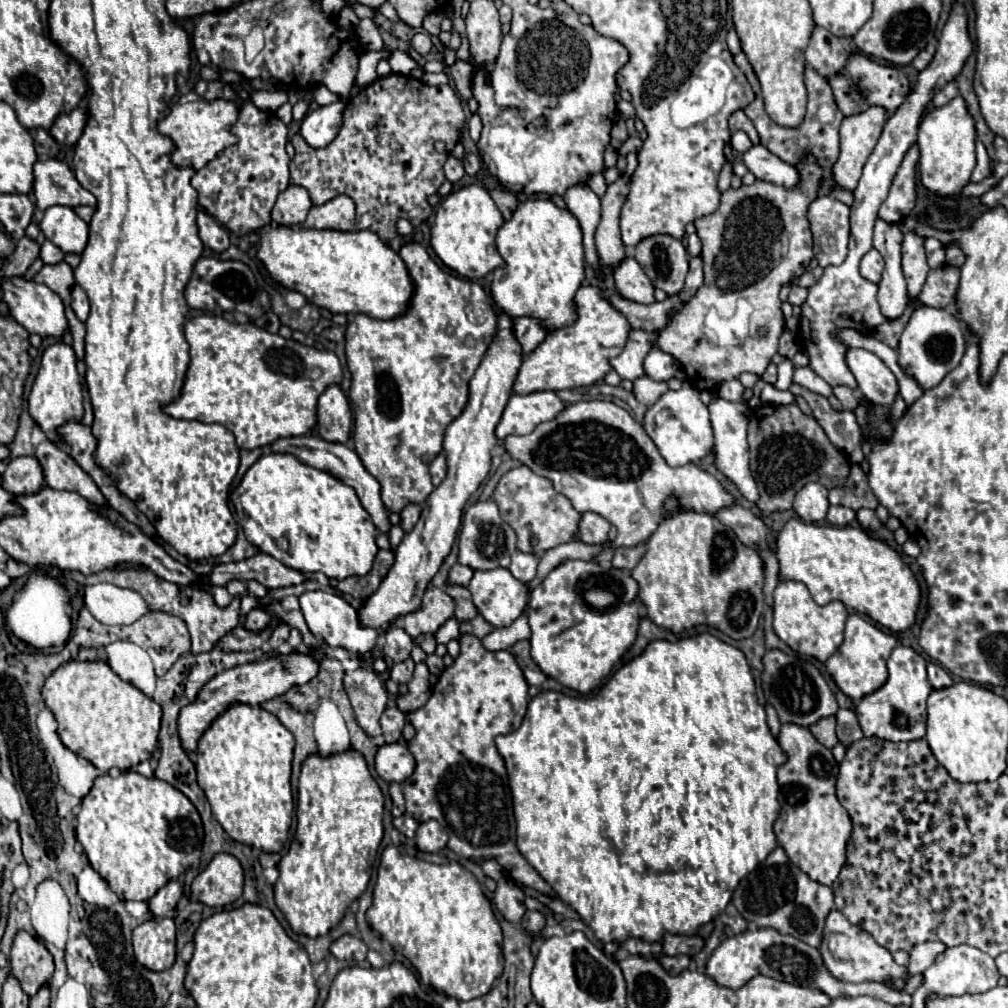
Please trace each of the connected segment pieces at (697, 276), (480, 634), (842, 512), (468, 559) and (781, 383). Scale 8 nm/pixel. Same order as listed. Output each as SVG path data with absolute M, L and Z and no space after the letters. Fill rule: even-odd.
M692 258L690 260L690 272L686 276L686 284L680 292L682 296L682 304L686 304L686 300L690 300L694 296L694 292L698 292L698 288L704 284L704 274L702 274L702 258Z
M476 616L472 620L466 620L466 622L460 622L460 634L472 634L476 638L484 638L492 632L494 628L482 618L482 616Z
M830 506L828 516L826 516L826 520L830 524L836 524L836 526L846 526L854 518L856 518L856 512L852 508L846 508L846 506Z
M480 500L464 514L462 530L458 536L458 550L458 562L470 566L472 570L508 568L510 558L516 552L516 532L500 518L498 506L492 500Z
M782 360L778 364L778 380L776 380L776 388L778 390L788 390L792 384L792 374L794 374L794 366L790 360Z

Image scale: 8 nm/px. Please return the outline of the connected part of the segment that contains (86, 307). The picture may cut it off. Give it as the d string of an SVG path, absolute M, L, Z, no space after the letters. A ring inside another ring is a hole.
M74 286L74 290L72 290L72 310L74 310L74 314L78 316L78 320L80 322L86 322L86 318L88 318L88 314L90 314L90 304L88 304L88 298L86 298L86 292L82 290L82 288L78 288L78 286Z

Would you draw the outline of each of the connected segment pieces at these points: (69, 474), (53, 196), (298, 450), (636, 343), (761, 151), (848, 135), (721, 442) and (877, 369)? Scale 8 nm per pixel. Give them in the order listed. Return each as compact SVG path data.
M44 440L36 448L36 458L44 470L44 480L50 488L56 490L72 490L82 494L86 500L94 504L106 504L94 480L68 456L66 450L56 446L50 440Z
M38 160L34 166L34 194L36 208L46 210L50 206L94 206L94 194L78 184L70 166L62 160Z
M294 436L294 438L280 438L272 444L272 450L274 452L292 452L298 460L302 462L308 462L310 466L316 466L318 470L324 470L324 472L330 472L332 476L336 476L338 480L342 480L344 484L352 486L356 492L358 492L358 498L362 502L362 506L366 508L366 512L372 516L372 522L374 526L388 534L390 532L390 510L382 504L382 498L380 498L380 488L378 488L378 480L374 480L374 476L370 476L370 472L366 472L362 460L358 458L358 454L354 450L350 450L348 446L344 444L336 444L336 442L326 442L322 438L316 438L316 436Z
M630 330L624 350L610 360L612 368L618 372L620 378L636 380L644 376L642 360L646 358L646 352L650 352L650 344L660 336L660 332L642 332L642 330Z
M752 146L742 154L742 160L758 180L768 180L774 184L782 184L786 188L798 184L798 170L792 164L778 160L764 146Z
M870 108L858 116L842 120L840 126L840 158L832 166L834 184L842 190L854 190L862 176L862 168L878 142L886 122L882 108Z
M718 398L708 406L710 420L714 428L714 456L716 456L716 468L736 484L736 488L742 492L742 496L750 502L758 500L758 486L752 478L749 460L750 452L748 440L746 440L746 426L748 426L748 406L742 402L728 402Z
M848 348L846 364L858 382L858 390L868 400L882 406L892 406L898 382L876 354L862 348Z

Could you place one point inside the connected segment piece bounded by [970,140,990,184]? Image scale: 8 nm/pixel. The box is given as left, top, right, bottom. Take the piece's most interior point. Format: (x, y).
(982, 170)

